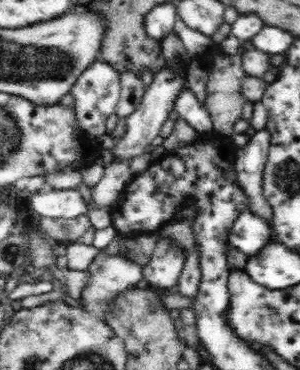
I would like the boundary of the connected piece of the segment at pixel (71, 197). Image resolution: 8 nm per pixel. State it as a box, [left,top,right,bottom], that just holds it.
[26,188,88,219]

